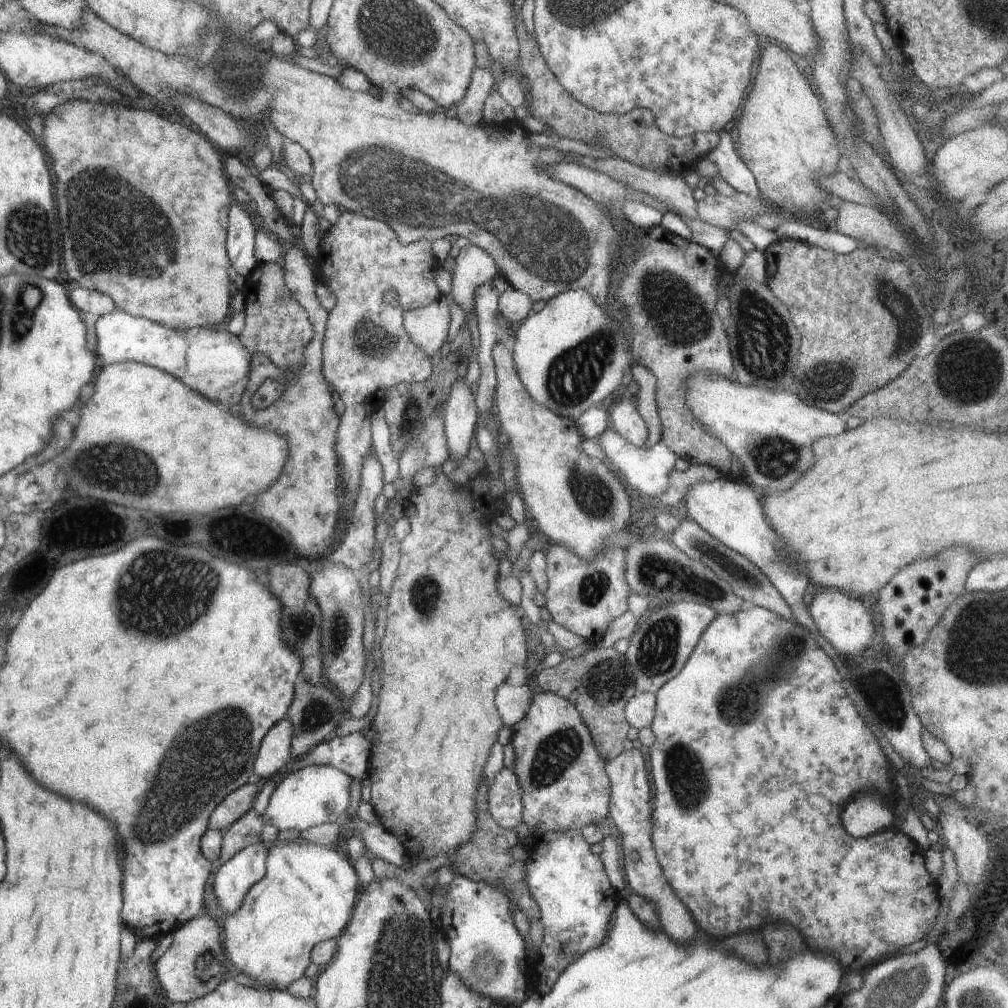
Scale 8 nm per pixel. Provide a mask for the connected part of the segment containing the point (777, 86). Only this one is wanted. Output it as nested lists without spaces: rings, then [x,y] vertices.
[[[776,42],[763,43],[760,52],[760,64],[754,78],[752,92],[746,96],[744,108],[741,108],[737,119],[738,138],[740,140],[740,157],[744,164],[752,171],[758,188],[770,204],[774,204],[782,214],[803,215],[816,212],[820,203],[831,196],[816,182],[818,175],[828,175],[840,170],[837,168],[842,150],[839,139],[833,133],[820,96],[811,87],[806,77],[800,72],[800,64],[790,52]]]

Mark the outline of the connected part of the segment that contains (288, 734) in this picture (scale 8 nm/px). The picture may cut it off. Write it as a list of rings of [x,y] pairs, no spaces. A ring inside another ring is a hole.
[[[288,720],[277,722],[262,739],[253,764],[254,780],[265,781],[292,759],[293,728]]]

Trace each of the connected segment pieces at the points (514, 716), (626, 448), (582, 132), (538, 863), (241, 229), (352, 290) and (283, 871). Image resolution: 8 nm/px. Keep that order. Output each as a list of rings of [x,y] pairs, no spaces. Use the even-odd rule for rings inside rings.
[[[502,683],[496,691],[496,708],[503,726],[512,728],[520,722],[528,712],[532,697],[528,683],[520,687]]]
[[[611,426],[600,435],[600,448],[606,456],[605,463],[616,473],[616,476],[630,489],[638,490],[646,496],[657,498],[659,494],[668,488],[669,476],[674,469],[674,454],[663,441],[648,448],[638,448],[630,444],[621,434],[618,434]]]
[[[515,21],[515,33],[519,40],[519,62],[517,73],[523,80],[526,92],[532,96],[527,108],[530,114],[542,120],[550,130],[554,130],[555,138],[574,138],[584,142],[593,149],[610,151],[612,158],[628,161],[630,164],[668,174],[684,174],[697,168],[697,164],[707,158],[707,154],[719,145],[717,132],[692,133],[684,138],[671,137],[663,133],[648,110],[636,108],[625,115],[599,113],[597,110],[578,102],[558,82],[556,75],[549,69],[540,52],[537,40],[532,37],[523,22]]]
[[[572,829],[534,834],[527,845],[529,857],[524,863],[527,870],[525,883],[539,906],[539,920],[544,928],[538,964],[532,969],[534,971],[529,983],[535,992],[545,995],[552,990],[554,983],[567,966],[606,942],[611,931],[610,918],[615,914],[617,907],[617,890],[611,885],[601,858],[590,851],[591,846],[584,840],[581,831]]]
[[[241,204],[230,208],[230,226],[226,240],[226,250],[232,268],[246,279],[259,263],[255,255],[257,232],[254,230],[249,210],[250,207]]]
[[[341,210],[338,221],[324,233],[321,240],[321,256],[315,260],[319,282],[340,292],[336,294],[336,304],[327,316],[323,340],[323,373],[327,383],[334,386],[345,406],[337,428],[335,451],[344,472],[342,476],[345,489],[340,504],[346,510],[354,506],[359,493],[363,460],[375,454],[371,439],[371,416],[381,403],[383,392],[400,383],[424,382],[432,374],[431,360],[414,344],[403,325],[404,312],[432,304],[441,296],[434,280],[441,266],[433,255],[431,243],[416,241],[409,245],[402,244],[396,238],[394,230],[385,222],[346,210]],[[389,291],[393,291],[397,296],[397,307],[385,301],[385,295]]]
[[[301,839],[296,840],[294,843],[277,843],[269,848],[269,855],[266,859],[267,873],[260,882],[257,882],[250,890],[248,894],[244,897],[242,906],[230,916],[226,917],[224,920],[224,946],[225,954],[228,958],[229,965],[234,964],[234,970],[236,973],[242,972],[246,974],[248,978],[253,980],[253,986],[256,988],[262,986],[264,988],[276,989],[278,991],[286,991],[288,986],[292,982],[296,982],[298,978],[304,976],[306,968],[311,963],[310,955],[311,950],[318,943],[329,941],[330,939],[338,939],[338,937],[345,931],[345,928],[348,926],[350,919],[352,918],[352,913],[355,907],[355,904],[360,897],[359,880],[357,877],[357,872],[353,868],[352,862],[348,857],[342,856],[339,853],[339,850],[328,850],[320,845],[315,845],[314,843],[302,842]]]

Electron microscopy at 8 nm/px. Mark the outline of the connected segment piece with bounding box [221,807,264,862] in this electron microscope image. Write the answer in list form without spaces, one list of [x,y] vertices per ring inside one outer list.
[[[253,807],[242,815],[230,828],[223,833],[223,847],[221,848],[221,860],[230,860],[243,848],[259,843],[264,822]]]

